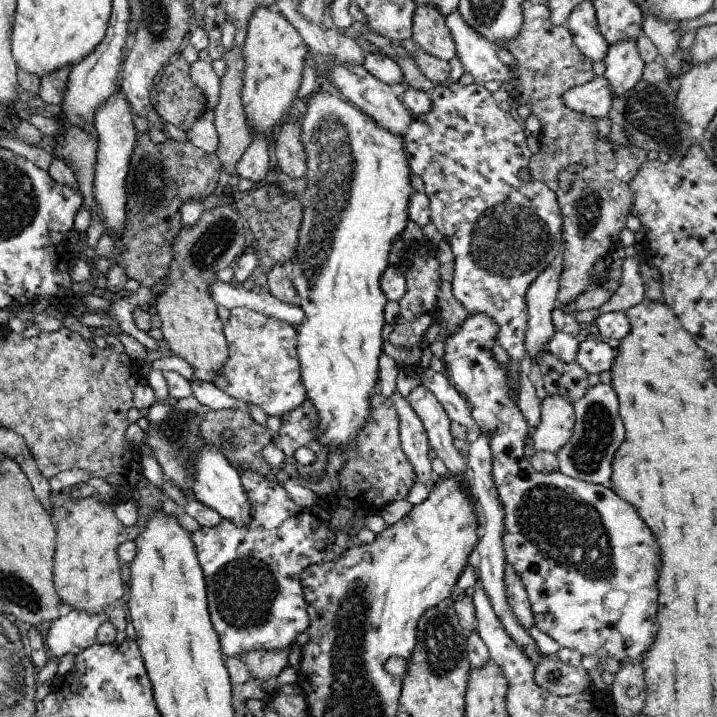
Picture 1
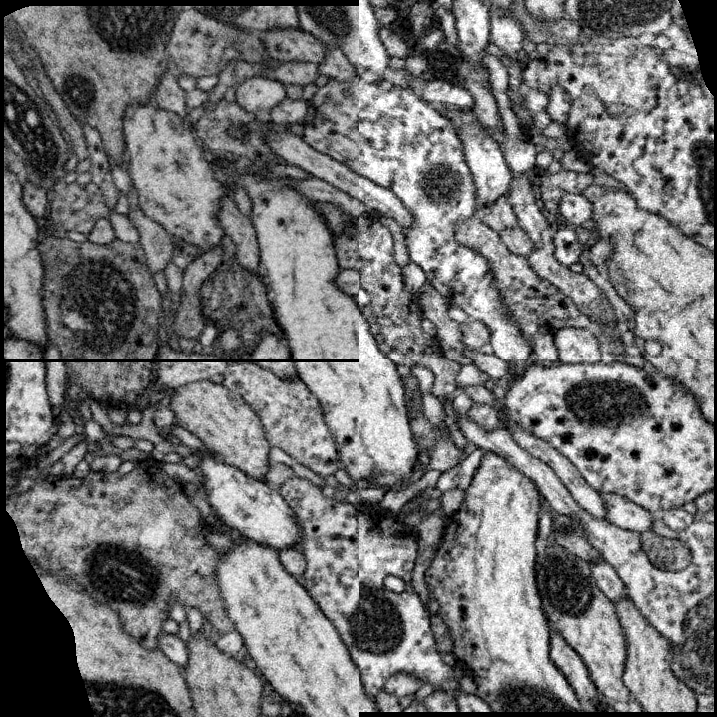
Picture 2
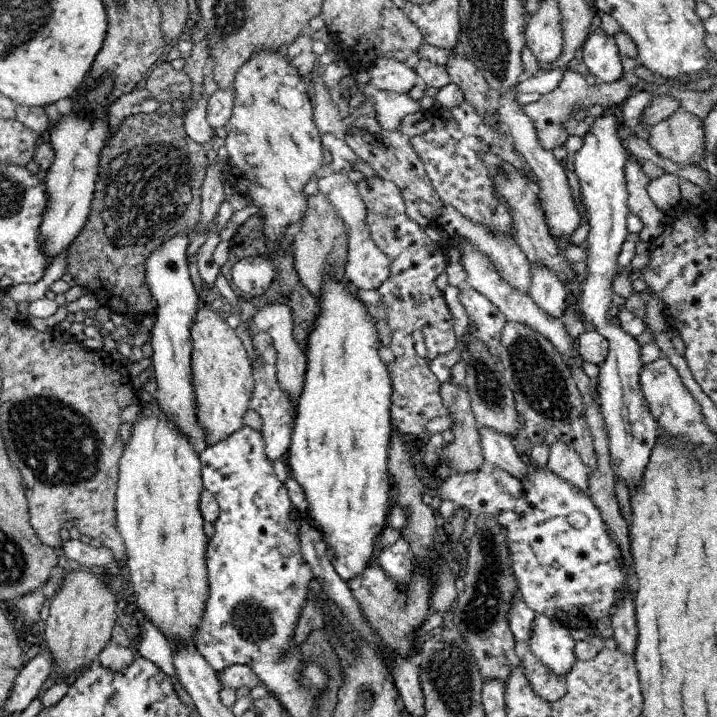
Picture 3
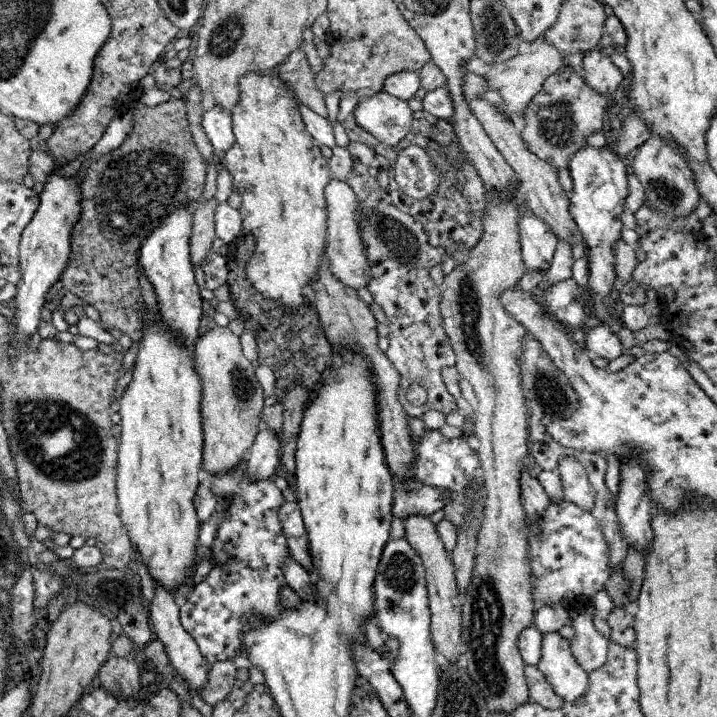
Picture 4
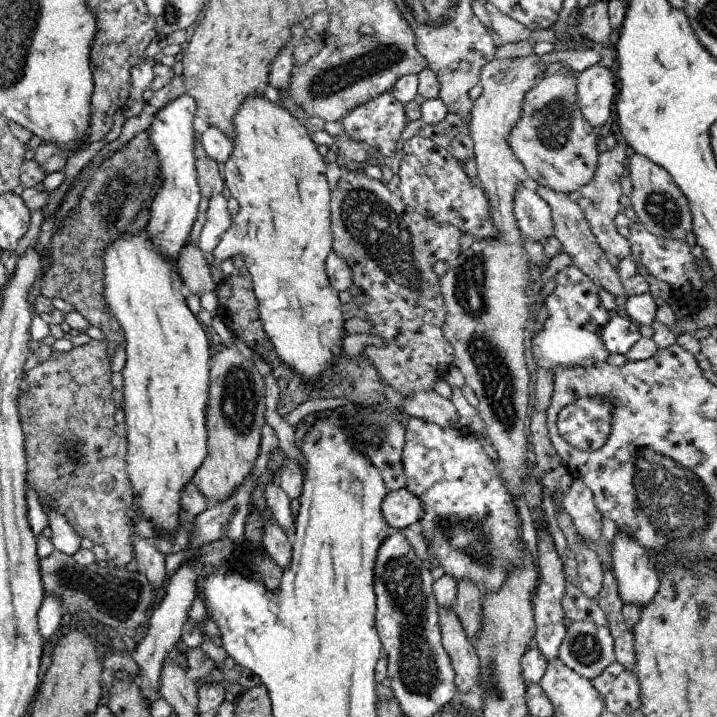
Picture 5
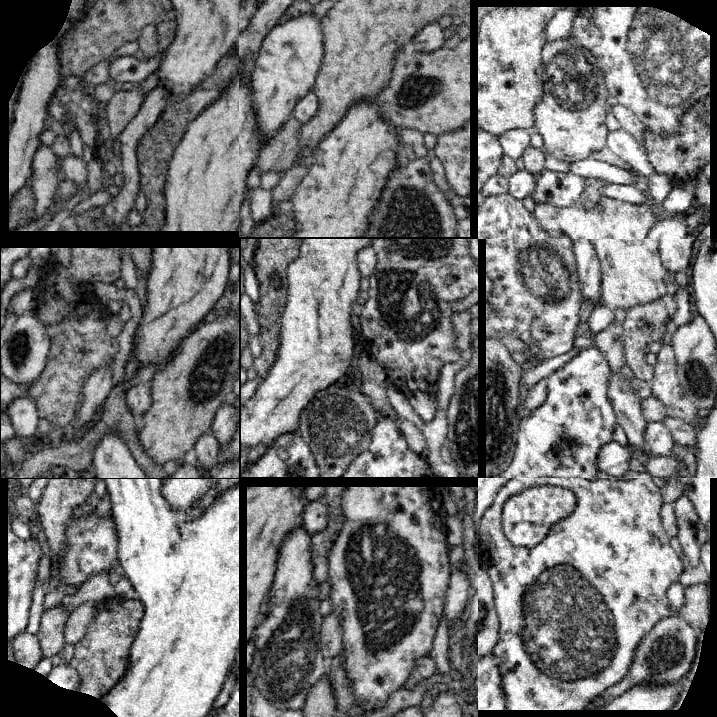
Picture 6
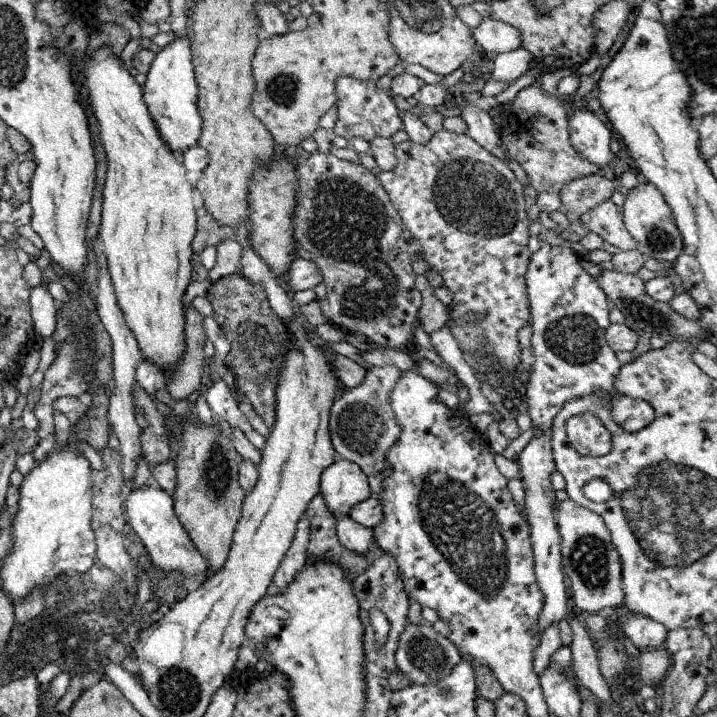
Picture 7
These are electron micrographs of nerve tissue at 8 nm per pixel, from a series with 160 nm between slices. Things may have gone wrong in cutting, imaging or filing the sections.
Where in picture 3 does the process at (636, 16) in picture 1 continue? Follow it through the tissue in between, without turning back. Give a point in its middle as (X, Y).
(598, 54)

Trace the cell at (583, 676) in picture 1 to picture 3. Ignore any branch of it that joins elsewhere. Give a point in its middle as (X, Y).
(544, 684)

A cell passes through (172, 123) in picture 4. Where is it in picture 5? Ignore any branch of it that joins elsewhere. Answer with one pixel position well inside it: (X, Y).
(125, 183)

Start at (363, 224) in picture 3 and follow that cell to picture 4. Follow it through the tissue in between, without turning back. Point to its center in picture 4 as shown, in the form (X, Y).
(345, 251)

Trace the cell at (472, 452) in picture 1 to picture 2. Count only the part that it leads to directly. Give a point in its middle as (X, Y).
(388, 135)

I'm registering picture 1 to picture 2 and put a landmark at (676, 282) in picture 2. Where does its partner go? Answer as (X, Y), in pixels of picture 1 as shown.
(680, 432)

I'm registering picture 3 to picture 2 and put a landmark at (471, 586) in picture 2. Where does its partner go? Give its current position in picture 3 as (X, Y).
(359, 618)

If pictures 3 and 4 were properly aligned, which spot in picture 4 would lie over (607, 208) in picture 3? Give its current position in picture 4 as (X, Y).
(607, 208)

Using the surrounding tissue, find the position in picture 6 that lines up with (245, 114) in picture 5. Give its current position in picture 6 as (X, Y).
(360, 86)

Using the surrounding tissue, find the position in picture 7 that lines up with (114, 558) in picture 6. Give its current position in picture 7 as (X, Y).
(224, 650)

